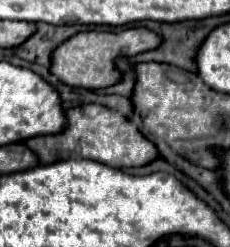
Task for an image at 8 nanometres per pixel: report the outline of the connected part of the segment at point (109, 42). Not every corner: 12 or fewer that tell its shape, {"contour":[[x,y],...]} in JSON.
{"contour":[[145,27],[81,31],[51,53],[61,83],[117,83],[113,59],[161,43]]}

